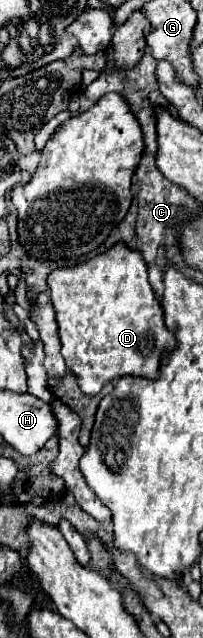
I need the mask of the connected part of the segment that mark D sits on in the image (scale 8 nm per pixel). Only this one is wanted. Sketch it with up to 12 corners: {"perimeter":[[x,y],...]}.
{"perimeter":[[139,251],[47,285],[83,393],[159,375],[175,345]]}

